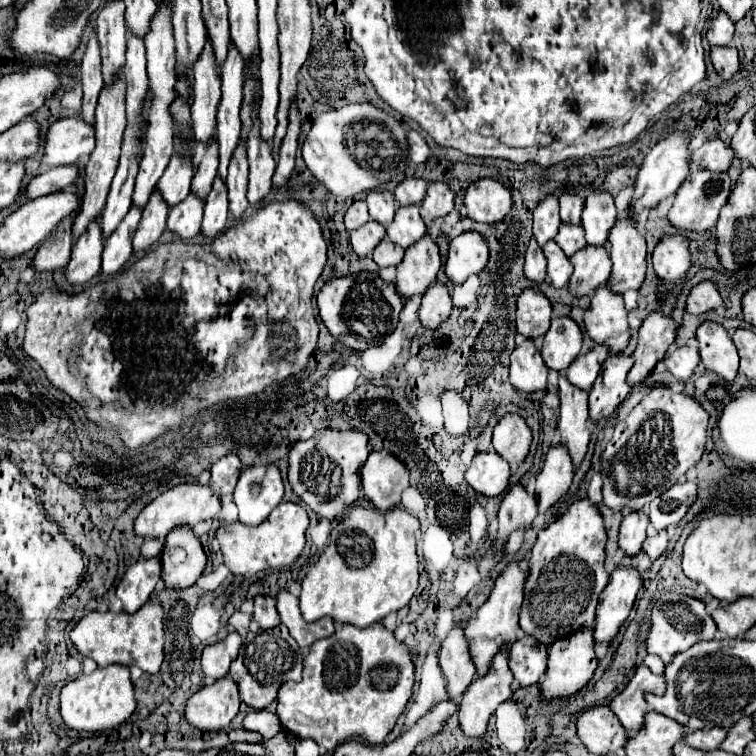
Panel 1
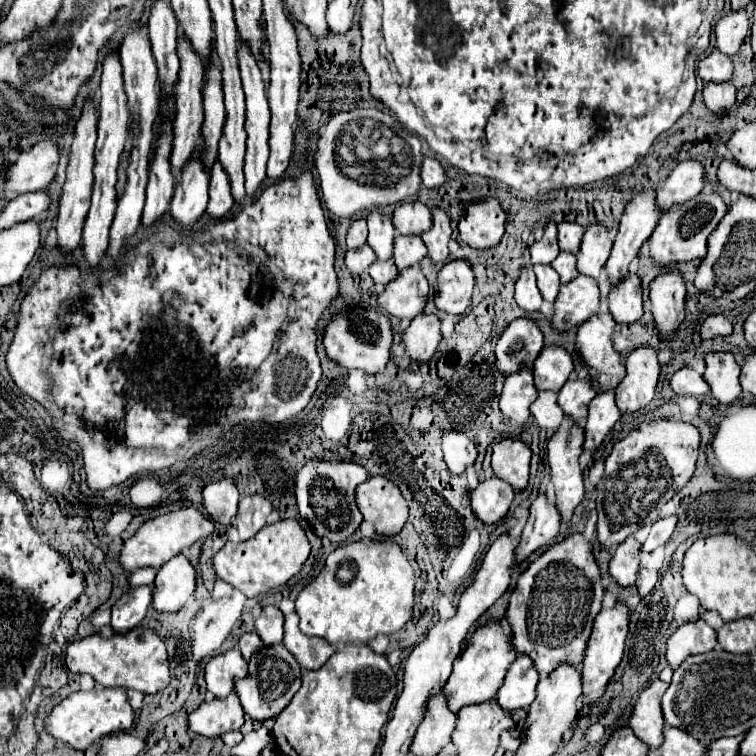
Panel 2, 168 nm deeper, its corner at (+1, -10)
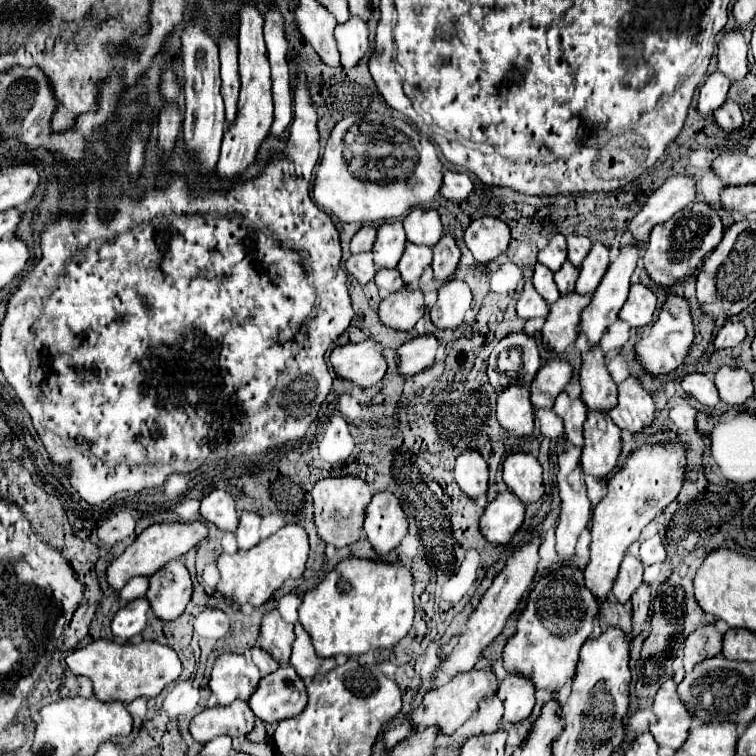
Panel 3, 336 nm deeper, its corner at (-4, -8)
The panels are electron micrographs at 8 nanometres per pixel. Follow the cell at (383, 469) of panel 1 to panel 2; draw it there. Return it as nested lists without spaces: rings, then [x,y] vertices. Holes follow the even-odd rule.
[[[369,477],[357,487],[357,507],[381,537],[395,537],[407,523],[407,501],[387,477]]]

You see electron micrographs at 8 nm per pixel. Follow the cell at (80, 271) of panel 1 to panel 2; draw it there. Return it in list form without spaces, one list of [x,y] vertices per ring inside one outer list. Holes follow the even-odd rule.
[[[107,55],[103,61],[103,75],[101,75],[101,117],[99,117],[99,135],[97,135],[97,147],[95,147],[95,183],[93,183],[93,199],[91,209],[85,219],[83,227],[83,249],[87,261],[95,267],[103,259],[107,247],[109,247],[109,227],[113,223],[113,213],[117,207],[117,167],[121,161],[121,153],[129,135],[127,129],[129,115],[127,115],[127,97],[123,95],[123,75],[121,75],[121,63],[119,55]]]

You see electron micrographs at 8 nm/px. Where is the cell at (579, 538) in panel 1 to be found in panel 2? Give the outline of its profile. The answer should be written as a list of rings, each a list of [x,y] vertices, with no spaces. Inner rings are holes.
[[[577,533],[551,545],[539,559],[529,563],[511,593],[507,623],[513,631],[513,651],[517,655],[529,655],[541,675],[549,675],[561,663],[577,667],[583,659],[587,639],[591,637],[593,621],[601,611],[601,599],[599,567],[583,535]]]

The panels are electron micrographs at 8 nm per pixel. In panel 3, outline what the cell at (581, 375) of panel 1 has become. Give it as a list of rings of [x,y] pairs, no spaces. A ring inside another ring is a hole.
[[[562,391],[562,393],[556,397],[554,411],[556,411],[556,415],[562,417],[562,421],[564,421],[564,427],[566,427],[566,433],[568,433],[568,441],[570,441],[572,445],[582,447],[582,445],[584,445],[582,425],[584,425],[584,421],[586,421],[586,413],[588,413],[588,407],[584,405],[584,401],[580,401],[580,397],[570,399],[570,395]]]

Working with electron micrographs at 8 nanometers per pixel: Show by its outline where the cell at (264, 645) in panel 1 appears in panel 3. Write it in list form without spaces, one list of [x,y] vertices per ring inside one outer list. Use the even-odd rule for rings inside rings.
[[[280,665],[274,673],[260,679],[248,705],[256,717],[268,723],[298,715],[306,705],[304,681],[290,665]]]

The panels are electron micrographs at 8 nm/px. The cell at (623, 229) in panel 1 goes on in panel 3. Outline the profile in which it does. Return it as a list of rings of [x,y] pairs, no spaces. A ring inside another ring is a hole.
[[[642,283],[632,285],[630,295],[620,309],[620,319],[624,319],[630,327],[644,327],[652,321],[656,309],[656,295]]]

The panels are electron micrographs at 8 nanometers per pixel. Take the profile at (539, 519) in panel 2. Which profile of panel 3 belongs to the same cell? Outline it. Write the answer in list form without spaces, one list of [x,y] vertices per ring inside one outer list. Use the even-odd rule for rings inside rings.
[[[534,535],[526,545],[512,551],[512,557],[508,557],[504,569],[494,577],[492,587],[484,593],[484,597],[480,599],[480,605],[476,607],[476,611],[468,619],[462,635],[458,637],[456,647],[446,655],[444,665],[438,669],[438,685],[444,685],[446,681],[450,681],[460,671],[470,671],[474,667],[474,663],[478,661],[482,649],[504,629],[504,623],[506,623],[508,615],[518,607],[518,601],[522,599],[526,589],[534,581],[536,567],[538,567],[538,561],[540,561],[540,555],[538,555],[540,545],[542,545],[542,539],[538,535]]]

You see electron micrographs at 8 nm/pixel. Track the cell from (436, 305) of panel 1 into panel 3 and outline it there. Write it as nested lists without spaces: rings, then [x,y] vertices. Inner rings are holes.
[[[432,333],[412,337],[412,341],[406,341],[398,349],[398,373],[414,375],[426,369],[428,365],[434,363],[434,355],[438,347],[440,347],[440,341]]]

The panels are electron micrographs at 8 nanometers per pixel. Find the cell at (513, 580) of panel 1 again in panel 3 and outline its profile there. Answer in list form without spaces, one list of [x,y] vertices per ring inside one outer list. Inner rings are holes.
[[[488,663],[482,669],[472,669],[468,673],[458,673],[456,677],[452,677],[452,681],[448,681],[448,685],[442,685],[438,689],[432,689],[430,693],[426,693],[422,703],[408,715],[408,719],[418,729],[424,729],[428,725],[436,725],[442,735],[450,735],[456,729],[460,729],[460,725],[464,725],[474,715],[474,711],[478,709],[482,699],[496,695],[498,685],[500,685],[500,679],[498,679],[492,663]]]

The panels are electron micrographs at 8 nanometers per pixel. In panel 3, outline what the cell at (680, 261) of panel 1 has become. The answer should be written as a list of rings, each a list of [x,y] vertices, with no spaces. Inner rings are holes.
[[[670,293],[668,299],[662,305],[662,311],[656,319],[656,323],[650,329],[650,335],[642,337],[642,341],[636,347],[638,353],[638,363],[642,369],[646,369],[650,375],[660,375],[660,373],[670,373],[676,367],[682,365],[684,355],[694,339],[694,327],[692,327],[692,315],[690,315],[690,303],[686,297]]]

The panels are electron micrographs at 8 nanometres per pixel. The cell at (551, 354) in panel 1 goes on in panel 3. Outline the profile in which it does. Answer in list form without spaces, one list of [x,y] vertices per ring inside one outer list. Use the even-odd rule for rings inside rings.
[[[550,357],[540,367],[540,371],[536,373],[530,385],[530,393],[532,393],[530,399],[532,399],[534,409],[552,407],[554,399],[558,397],[558,393],[564,391],[570,379],[572,379],[572,363],[568,359]]]

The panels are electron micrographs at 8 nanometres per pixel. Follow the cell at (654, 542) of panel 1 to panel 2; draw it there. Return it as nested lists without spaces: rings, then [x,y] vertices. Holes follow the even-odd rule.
[[[641,569],[639,571],[639,579],[637,579],[637,591],[639,591],[639,597],[645,597],[647,593],[653,591],[657,583],[657,571],[649,571],[649,569]]]

